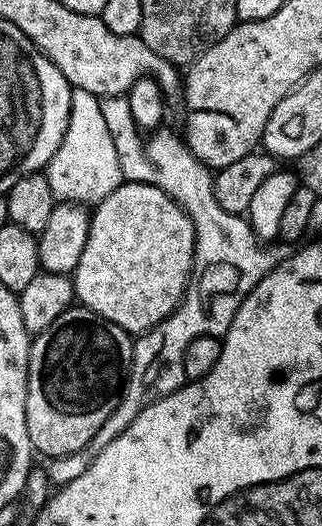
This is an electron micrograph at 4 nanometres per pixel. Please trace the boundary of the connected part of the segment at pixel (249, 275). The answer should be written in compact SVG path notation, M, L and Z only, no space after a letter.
M128 96L102 97L103 120L107 122L107 131L111 131L111 139L115 142L115 151L119 155L119 167L125 181L147 183L159 187L166 193L191 219L195 231L195 255L193 270L189 276L189 285L180 305L172 315L163 319L147 332L140 334L133 343L133 362L129 368L119 403L111 415L103 422L103 427L91 435L91 443L71 455L52 458L47 470L50 482L60 487L71 483L71 479L79 479L83 471L97 458L99 451L111 443L152 401L159 400L176 391L185 384L187 378L183 371L183 355L187 351L187 343L199 335L211 335L224 338L231 327L231 319L235 319L235 311L247 299L247 295L269 274L274 267L291 259L295 252L289 243L265 243L257 240L253 228L242 214L223 211L215 199L213 179L214 170L204 165L185 144L168 127L152 130L144 141L143 130L131 116Z

